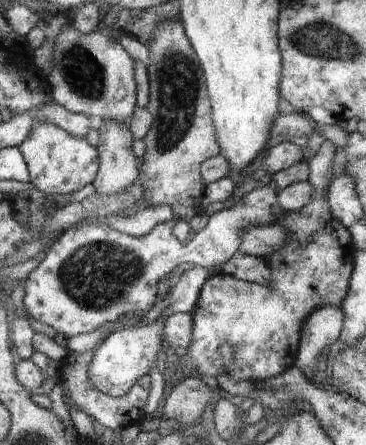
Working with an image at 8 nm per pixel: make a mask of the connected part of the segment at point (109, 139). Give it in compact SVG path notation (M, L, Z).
M92 117L91 127L99 132L98 150L99 166L97 178L92 182L96 192L105 196L115 196L125 192L133 182L137 182L140 171L137 169L138 159L133 154L133 137L127 124L119 124L117 120L103 120Z

